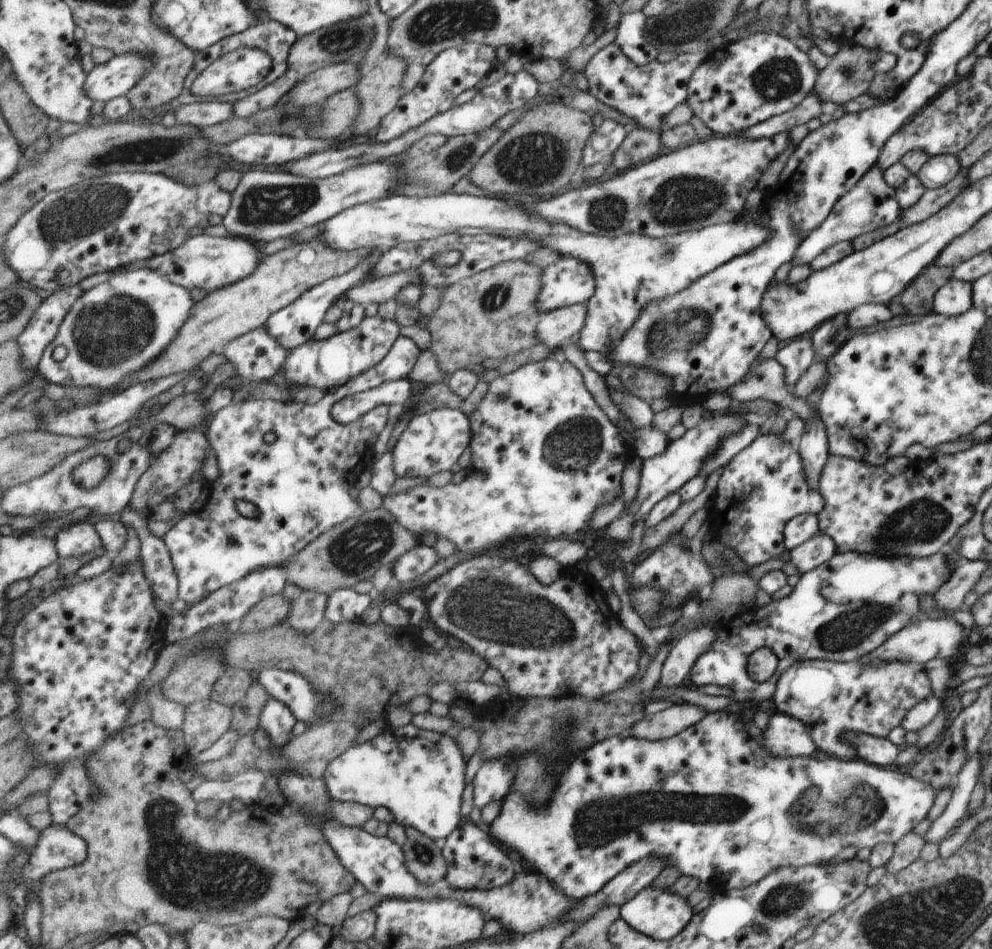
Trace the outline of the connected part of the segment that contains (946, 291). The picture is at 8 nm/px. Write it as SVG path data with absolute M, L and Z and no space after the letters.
M950 278L933 299L933 310L943 316L957 316L972 307L972 285L963 278Z

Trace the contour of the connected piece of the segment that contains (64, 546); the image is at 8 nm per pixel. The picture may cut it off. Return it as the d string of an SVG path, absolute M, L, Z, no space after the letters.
M81 522L52 532L60 558L75 558L104 546L94 524Z

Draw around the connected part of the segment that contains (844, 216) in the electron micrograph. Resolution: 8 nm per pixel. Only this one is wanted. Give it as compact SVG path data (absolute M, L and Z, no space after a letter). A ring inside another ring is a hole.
M872 165L856 186L841 196L824 222L815 227L809 236L801 241L797 247L797 256L794 256L791 261L792 266L809 264L819 253L829 248L829 245L841 241L852 241L860 234L895 222L899 216L899 210L900 205L896 201L895 189L885 182L884 170L877 165Z

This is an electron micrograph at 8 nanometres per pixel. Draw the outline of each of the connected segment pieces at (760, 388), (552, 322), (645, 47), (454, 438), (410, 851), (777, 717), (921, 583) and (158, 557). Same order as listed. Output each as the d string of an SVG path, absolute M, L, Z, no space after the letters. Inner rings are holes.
M775 357L761 361L744 382L736 383L726 389L725 394L733 403L755 399L774 402L785 407L789 413L797 414L803 423L811 422L816 418L807 402L795 398L791 390L788 390L784 382L784 368Z
M574 304L546 312L536 324L535 335L547 348L561 346L573 336L577 336L584 323L584 304Z
M641 11L626 12L615 27L614 43L634 65L643 66L655 61L658 52L643 38L646 17Z
M454 405L417 414L407 424L393 448L396 473L401 476L433 476L451 470L472 442L470 418Z
M412 826L403 827L406 840L403 848L408 870L423 884L433 885L446 878L448 862L443 848L439 848L430 836Z
M777 712L771 718L767 728L762 731L762 747L769 748L772 755L783 757L808 757L815 746L809 734L809 728L795 717Z
M944 550L937 551L935 554L928 557L908 557L907 555L902 557L884 557L873 556L873 554L855 551L844 553L835 552L835 554L829 560L827 560L827 562L824 562L823 564L820 564L819 566L816 566L807 572L804 572L799 577L798 582L792 588L788 596L785 596L779 600L772 600L770 603L762 607L752 606L750 611L746 611L740 616L731 616L726 620L720 619L719 622L717 622L717 630L713 642L703 653L697 657L697 660L691 667L690 687L703 686L704 684L715 684L715 686L730 688L733 690L733 696L731 696L731 698L737 702L755 700L757 703L759 703L762 700L771 699L773 694L775 694L777 679L779 679L781 674L783 674L787 668L791 667L792 664L811 659L835 662L855 661L858 660L862 655L867 655L869 651L875 650L880 646L881 643L887 641L897 631L905 627L909 627L913 623L917 623L918 618L922 617L922 614L919 611L919 596L923 596L923 594L931 594L933 596L933 594L935 594L935 592L937 592L937 590L941 588L944 583L948 582L949 576L953 574L953 570L955 570L955 566L953 566L952 562L945 556ZM763 646L765 646L765 648L769 648L769 650L775 654L775 658L777 658L777 665L774 672L766 681L762 683L756 683L755 681L749 679L749 676L747 675L747 658L751 652L757 650L757 648L763 648Z
M132 500L120 514L121 520L139 536L142 566L155 596L170 605L180 596L180 580L169 547L164 537L159 538L151 532L148 518L131 504Z

